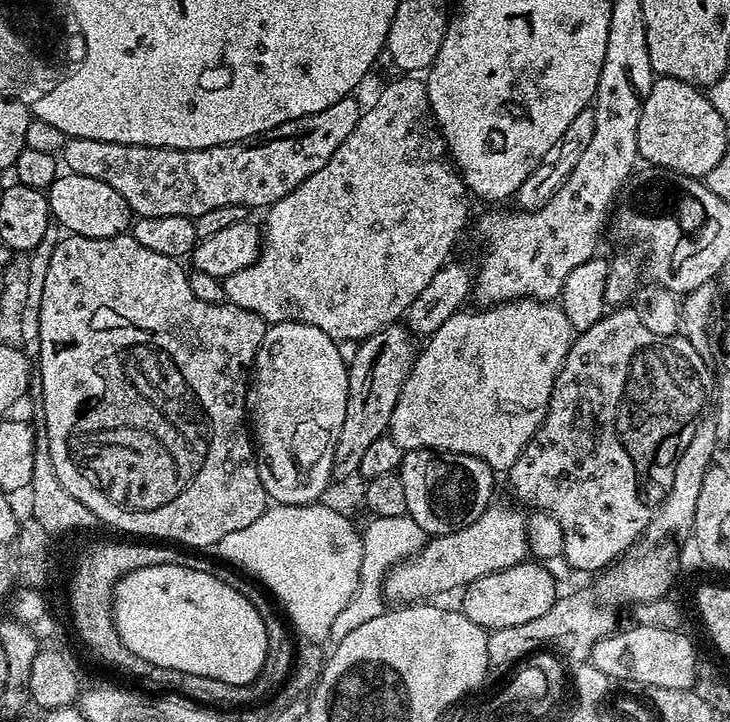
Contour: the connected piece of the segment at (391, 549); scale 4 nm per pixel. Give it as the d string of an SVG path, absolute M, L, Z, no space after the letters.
M410 515L398 518L382 518L377 516L369 519L369 524L362 528L360 541L362 542L362 570L358 574L358 590L354 592L354 598L334 618L334 626L330 626L328 640L338 642L346 638L352 630L358 630L364 622L370 622L372 618L378 618L386 610L386 597L384 595L384 580L388 573L398 564L417 556L423 550L426 543L426 533L418 522Z

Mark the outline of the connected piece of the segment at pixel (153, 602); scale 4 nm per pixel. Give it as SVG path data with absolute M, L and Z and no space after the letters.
M155 564L127 572L112 589L112 623L115 624L118 638L122 638L126 650L138 654L138 658L146 658L146 662L150 662L153 668L169 668L185 671L186 674L205 675L206 678L214 678L218 682L234 686L242 686L255 680L268 657L266 627L262 622L262 614L258 614L258 610L238 590L234 590L234 586L222 582L222 578L218 578L211 571L203 572L200 568L188 568L184 564Z

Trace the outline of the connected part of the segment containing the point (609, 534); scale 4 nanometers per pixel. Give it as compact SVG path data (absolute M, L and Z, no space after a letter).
M620 306L609 311L600 321L595 322L586 331L579 333L573 339L570 350L562 362L560 372L556 375L556 381L552 387L552 397L548 403L548 412L544 415L544 423L541 424L532 436L531 444L522 450L522 454L514 462L514 466L507 469L508 484L512 487L512 496L517 505L528 510L554 514L558 518L558 526L562 526L562 538L564 539L563 559L568 560L572 568L580 572L599 573L601 570L617 563L629 551L628 547L636 539L643 537L651 520L659 510L660 504L670 490L670 484L674 479L675 463L679 455L686 450L690 440L694 438L700 421L705 419L708 408L708 399L713 399L714 382L712 386L713 369L703 361L698 350L690 344L683 335L663 336L654 334L646 328L639 316L637 309L632 306Z

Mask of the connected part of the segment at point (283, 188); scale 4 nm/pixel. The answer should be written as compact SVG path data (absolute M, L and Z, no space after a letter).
M355 95L347 96L318 114L291 120L275 134L213 148L147 148L145 144L74 136L65 139L62 164L71 175L98 178L98 182L118 190L137 217L195 218L227 204L264 210L302 186L310 174L318 174L330 162L334 150L350 138L362 111L362 104L356 99Z

